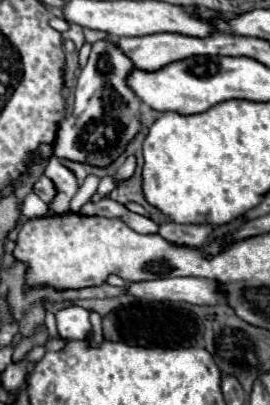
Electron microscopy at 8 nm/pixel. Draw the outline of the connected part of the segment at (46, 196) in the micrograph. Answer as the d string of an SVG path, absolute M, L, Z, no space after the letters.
M41 175L41 177L37 179L37 183L33 185L33 191L35 191L45 203L51 203L51 201L55 199L55 195L57 195L57 189L55 189L53 181L49 181L49 177L45 177L45 175Z

